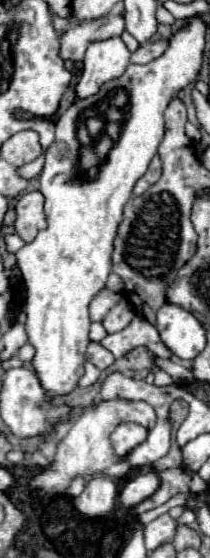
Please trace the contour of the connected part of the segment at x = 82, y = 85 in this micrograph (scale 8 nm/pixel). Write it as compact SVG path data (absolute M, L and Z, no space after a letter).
M122 38L94 42L86 50L84 72L76 86L76 96L78 98L94 96L104 82L120 78L128 64L130 64L130 52L124 46Z

